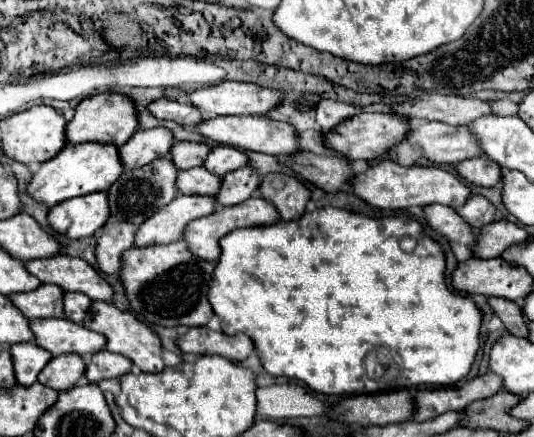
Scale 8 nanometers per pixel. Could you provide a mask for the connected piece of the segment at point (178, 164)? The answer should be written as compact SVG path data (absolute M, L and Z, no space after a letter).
M175 142L171 146L171 160L177 170L189 170L195 166L203 166L203 160L209 152L209 146L197 142Z

